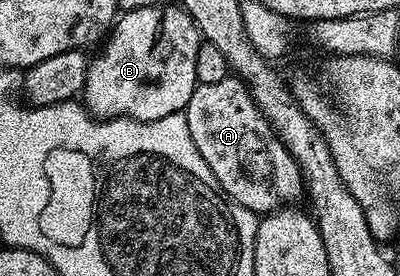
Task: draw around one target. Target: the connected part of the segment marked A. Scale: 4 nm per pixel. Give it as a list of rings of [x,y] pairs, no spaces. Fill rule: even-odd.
[[[230,75],[225,82],[196,83],[185,111],[193,146],[201,150],[201,158],[228,196],[256,214],[272,211],[271,200],[294,201],[295,187],[301,184],[299,167],[275,137],[271,123],[259,113],[242,80]]]

